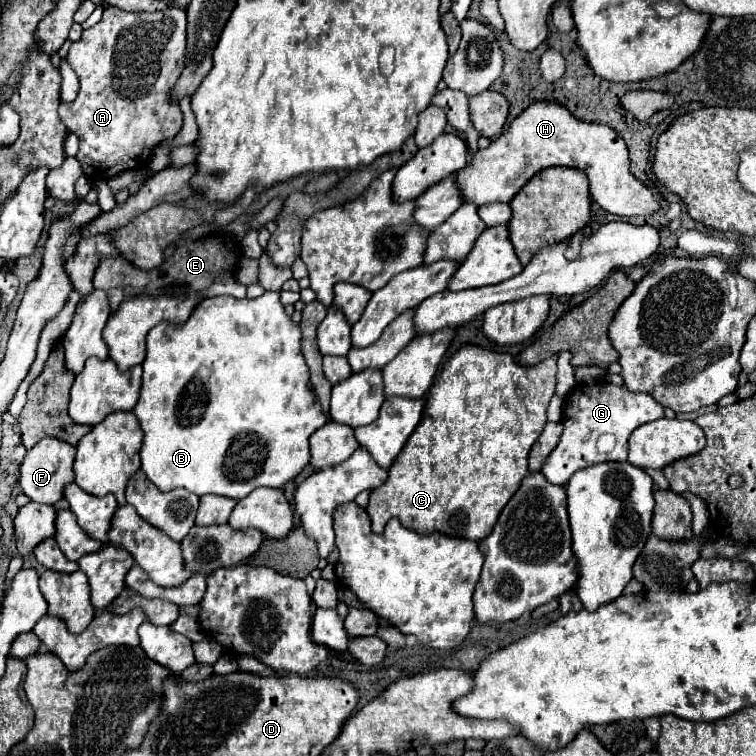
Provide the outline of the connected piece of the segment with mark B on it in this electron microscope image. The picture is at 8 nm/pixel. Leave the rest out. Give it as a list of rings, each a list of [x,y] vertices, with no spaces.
[[[265,291],[257,299],[235,299],[229,295],[203,299],[191,313],[191,317],[181,325],[159,323],[147,335],[147,355],[143,361],[143,385],[141,397],[133,409],[139,427],[143,429],[143,445],[141,445],[141,471],[145,477],[163,493],[171,489],[187,489],[195,495],[219,495],[231,497],[235,501],[247,497],[257,487],[283,487],[291,481],[307,463],[309,463],[309,437],[325,423],[325,415],[321,413],[321,405],[315,401],[315,393],[309,381],[309,369],[301,355],[301,331],[299,325],[291,321],[291,317],[283,311],[281,299],[277,291]]]

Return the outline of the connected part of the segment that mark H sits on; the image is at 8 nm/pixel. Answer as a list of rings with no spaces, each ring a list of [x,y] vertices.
[[[537,101],[529,105],[487,149],[479,149],[457,173],[457,187],[463,203],[477,207],[487,203],[509,203],[513,195],[545,167],[575,167],[589,175],[589,191],[605,211],[633,217],[659,211],[653,193],[629,171],[625,141],[603,123],[585,123],[575,119],[563,105]]]

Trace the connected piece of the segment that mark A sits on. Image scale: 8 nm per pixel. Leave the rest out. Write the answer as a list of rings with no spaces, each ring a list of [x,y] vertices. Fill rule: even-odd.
[[[107,5],[103,19],[83,31],[81,39],[71,45],[67,63],[79,77],[79,95],[75,101],[59,105],[59,117],[63,125],[79,137],[77,161],[91,183],[111,179],[127,169],[145,167],[153,149],[181,129],[181,109],[179,105],[171,105],[167,97],[185,67],[185,25],[187,15],[183,9],[169,7],[167,11],[155,13],[127,13]]]

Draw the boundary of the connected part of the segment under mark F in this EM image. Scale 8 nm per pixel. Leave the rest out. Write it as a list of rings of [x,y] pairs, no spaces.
[[[45,437],[35,445],[31,451],[27,451],[25,461],[21,465],[21,477],[19,485],[23,493],[41,505],[53,505],[63,497],[63,487],[73,481],[73,459],[75,459],[75,447],[67,445],[65,441]]]

